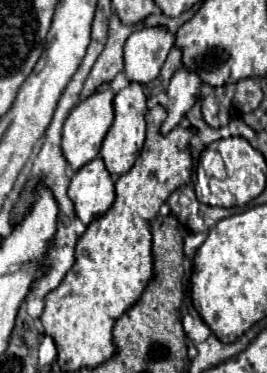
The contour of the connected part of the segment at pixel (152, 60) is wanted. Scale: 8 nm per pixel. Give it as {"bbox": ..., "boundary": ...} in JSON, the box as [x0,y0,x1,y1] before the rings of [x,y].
{"bbox":[124,27,174,85],"boundary":[[[164,27],[134,31],[124,45],[124,73],[128,81],[136,81],[140,85],[154,81],[172,45],[174,35]]]}

